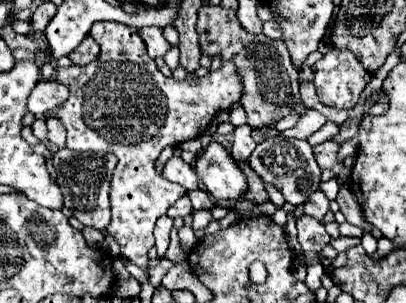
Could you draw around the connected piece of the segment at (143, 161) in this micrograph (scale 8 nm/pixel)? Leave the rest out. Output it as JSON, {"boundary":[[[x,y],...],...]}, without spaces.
{"boundary":[[[98,21],[92,25],[90,37],[100,45],[98,59],[84,67],[64,67],[56,71],[56,81],[70,89],[70,97],[64,103],[64,107],[58,111],[58,117],[68,131],[66,137],[68,149],[102,151],[118,157],[118,165],[114,169],[112,183],[110,183],[112,219],[108,225],[108,233],[118,241],[124,257],[128,257],[138,267],[146,267],[148,249],[154,245],[152,229],[156,219],[164,215],[168,207],[174,205],[186,193],[184,187],[166,181],[156,171],[156,159],[160,151],[166,145],[178,145],[186,139],[194,139],[202,135],[218,109],[228,109],[232,103],[240,101],[242,83],[232,63],[222,63],[218,71],[212,71],[206,77],[184,79],[184,81],[178,81],[174,77],[164,77],[156,67],[154,59],[148,57],[144,41],[140,39],[140,31],[124,23]]]}

